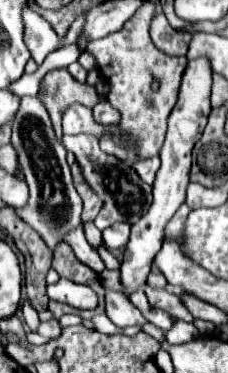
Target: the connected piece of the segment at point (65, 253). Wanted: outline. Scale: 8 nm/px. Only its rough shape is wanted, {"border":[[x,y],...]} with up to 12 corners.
{"border":[[67,243],[53,250],[51,267],[67,280],[95,290],[103,312],[103,286],[97,272],[81,264]]}

